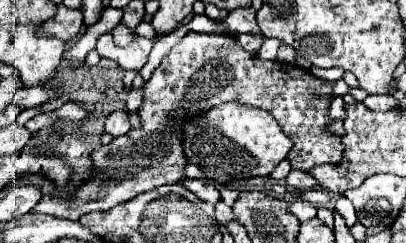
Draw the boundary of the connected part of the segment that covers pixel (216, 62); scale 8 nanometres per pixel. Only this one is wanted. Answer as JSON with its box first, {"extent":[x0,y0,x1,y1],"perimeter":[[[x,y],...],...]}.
{"extent":[32,30,342,220],"perimeter":[[[190,30],[152,72],[150,80],[144,82],[142,104],[138,110],[142,126],[132,128],[128,134],[114,138],[110,144],[90,154],[92,174],[76,188],[72,198],[46,194],[32,212],[78,220],[82,214],[110,210],[140,192],[182,180],[188,164],[182,148],[184,126],[192,118],[204,114],[204,110],[226,102],[252,104],[268,110],[284,134],[294,142],[288,154],[292,168],[310,170],[316,164],[336,164],[342,158],[342,142],[338,136],[324,132],[324,126],[332,122],[326,112],[330,100],[330,82],[312,76],[308,70],[292,64],[260,60],[256,54],[246,52],[232,36],[200,34]]]}

